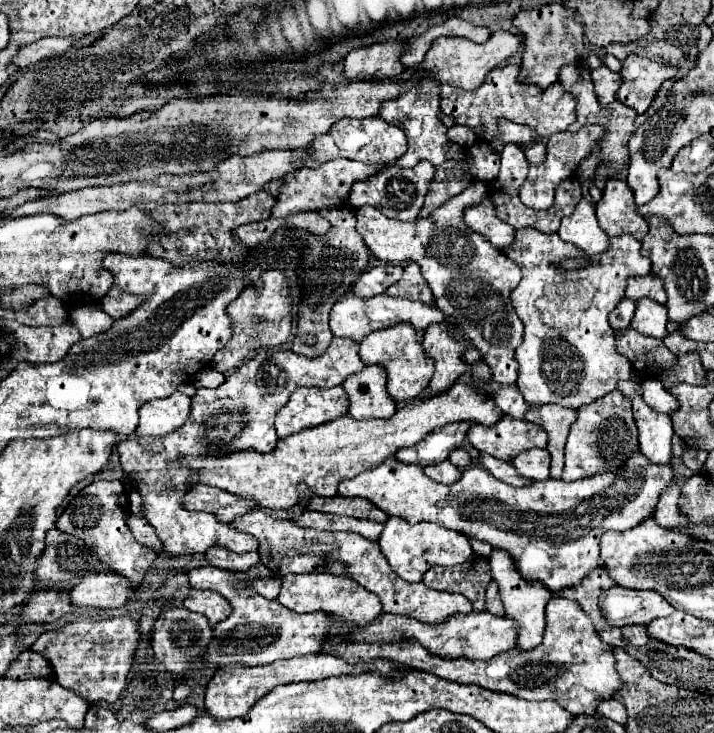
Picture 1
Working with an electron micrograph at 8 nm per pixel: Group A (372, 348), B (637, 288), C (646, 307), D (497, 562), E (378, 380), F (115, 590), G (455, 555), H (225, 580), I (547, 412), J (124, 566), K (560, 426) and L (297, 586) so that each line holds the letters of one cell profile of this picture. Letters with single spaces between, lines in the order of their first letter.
A
B
C
D
E
F
G
H
I K
J
L

